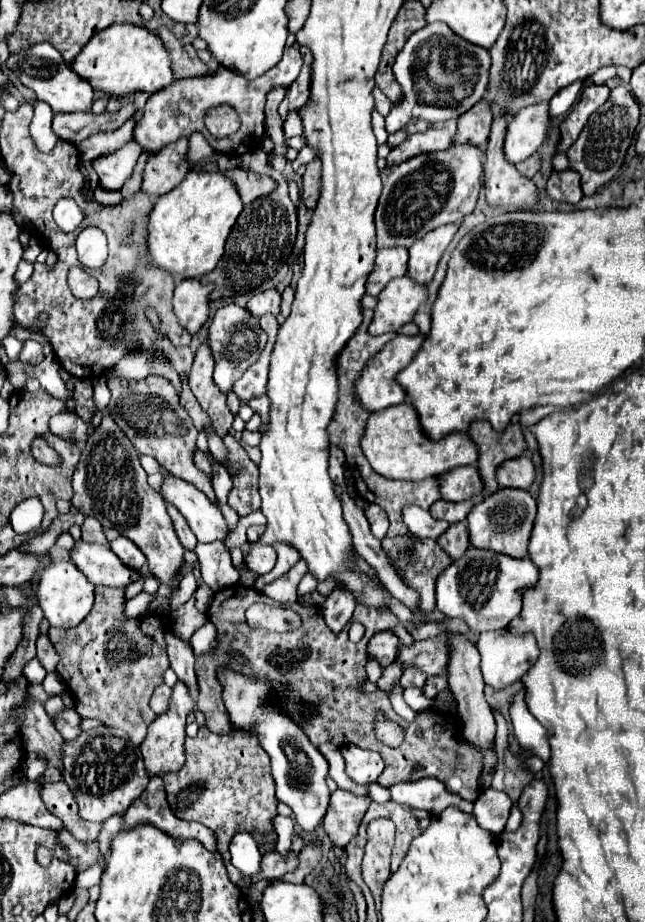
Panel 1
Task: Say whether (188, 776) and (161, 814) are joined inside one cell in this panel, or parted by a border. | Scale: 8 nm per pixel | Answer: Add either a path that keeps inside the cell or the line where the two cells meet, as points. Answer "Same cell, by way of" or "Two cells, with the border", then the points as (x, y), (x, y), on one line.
Two cells, with the border (162, 777), (167, 801), (172, 812), (182, 820), (200, 823), (212, 830), (216, 835), (217, 850)

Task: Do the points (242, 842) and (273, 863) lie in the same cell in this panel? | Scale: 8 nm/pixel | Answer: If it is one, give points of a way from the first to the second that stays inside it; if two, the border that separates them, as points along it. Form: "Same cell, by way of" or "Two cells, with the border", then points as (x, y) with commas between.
Two cells, with the border (248, 881), (251, 877), (255, 877), (257, 873), (260, 873), (260, 862), (262, 859), (262, 855)

